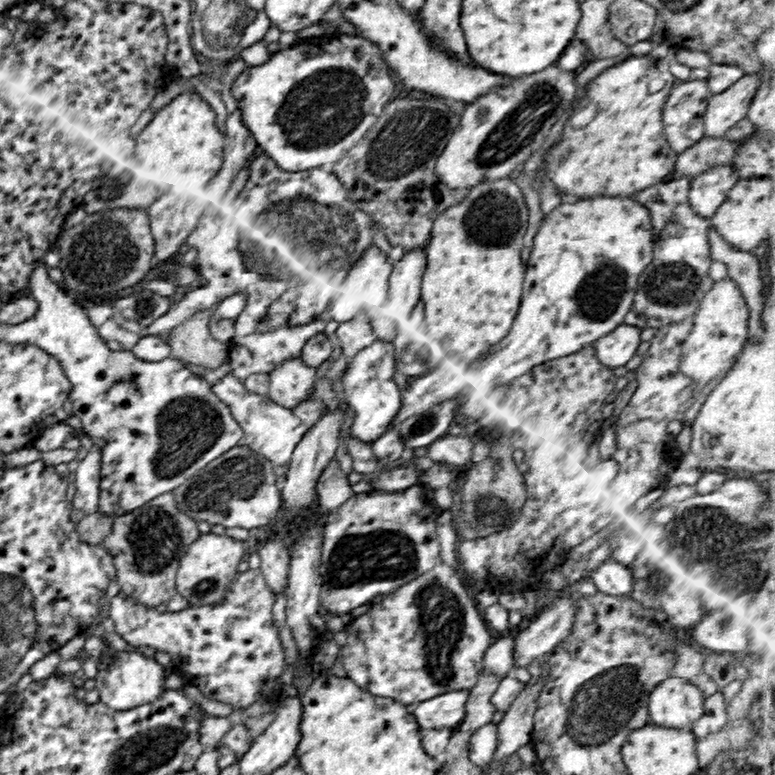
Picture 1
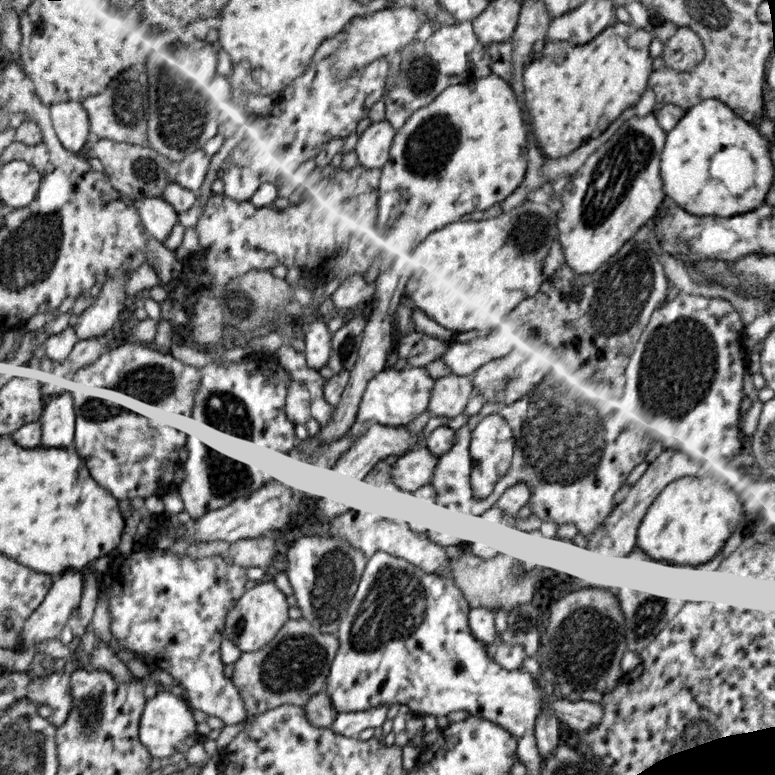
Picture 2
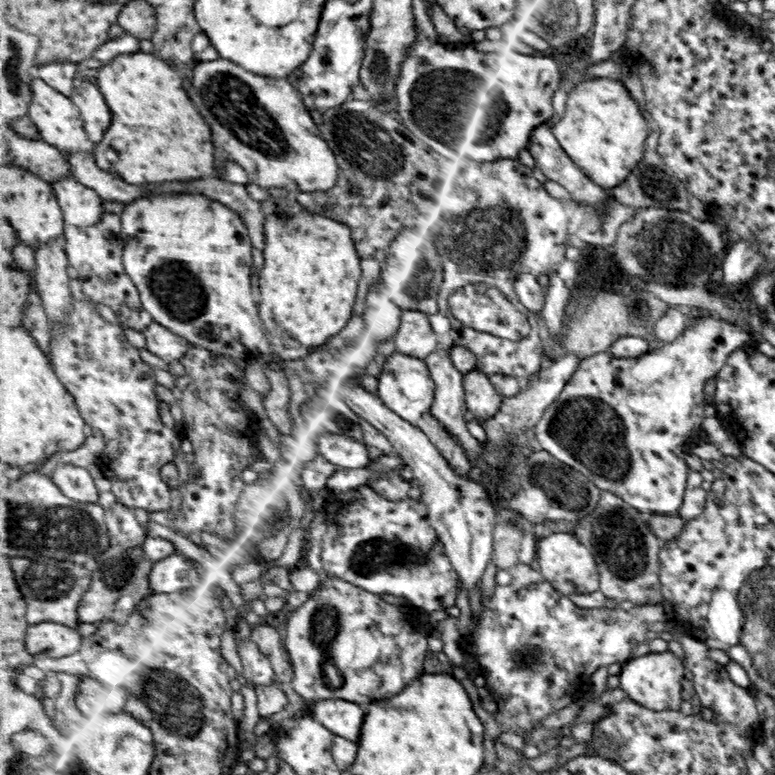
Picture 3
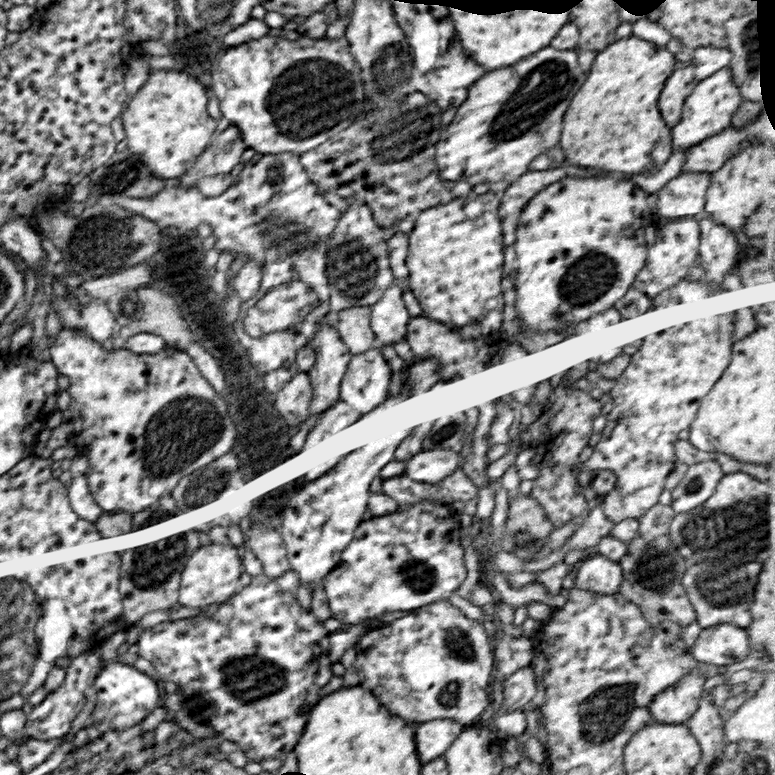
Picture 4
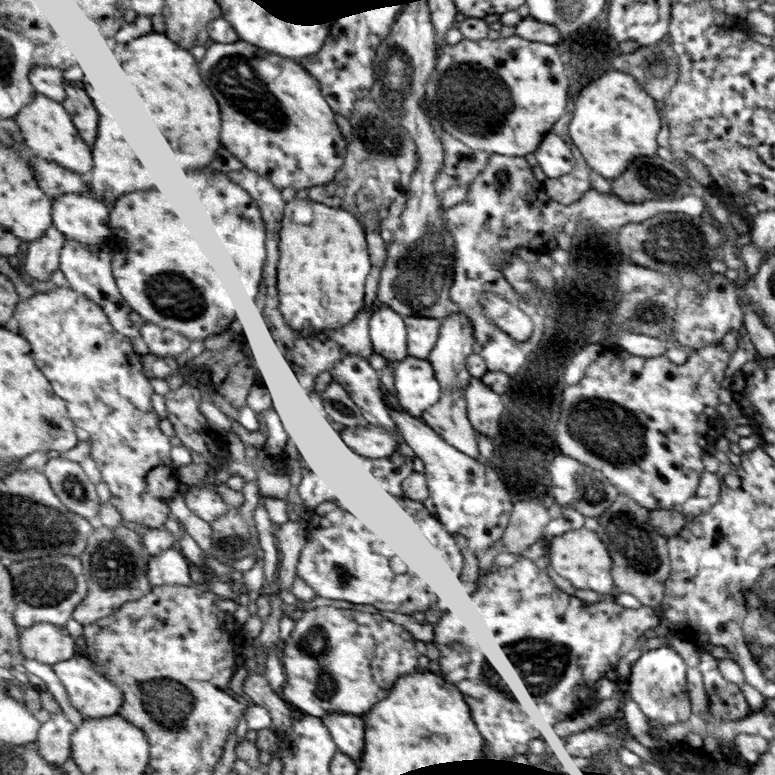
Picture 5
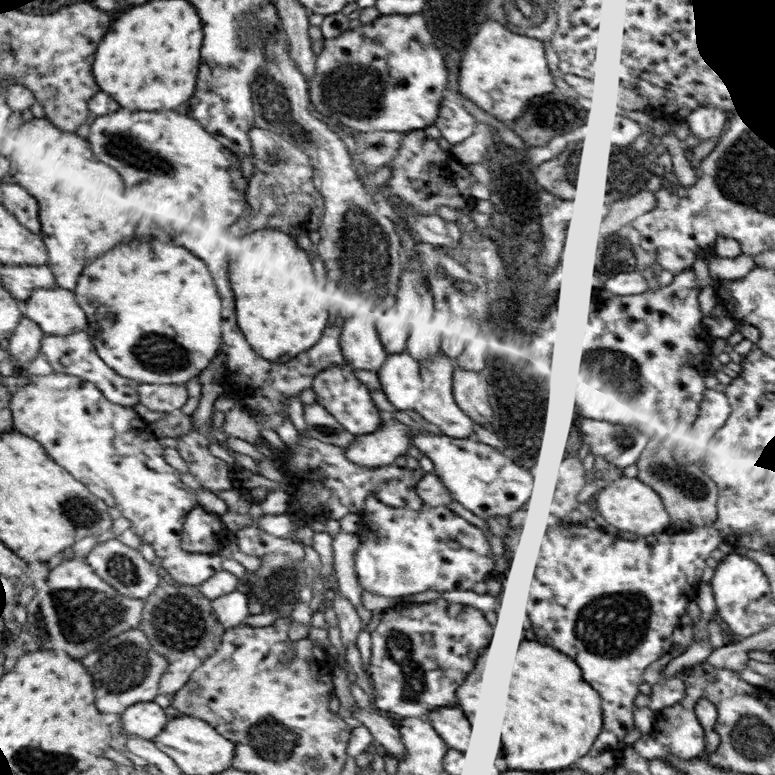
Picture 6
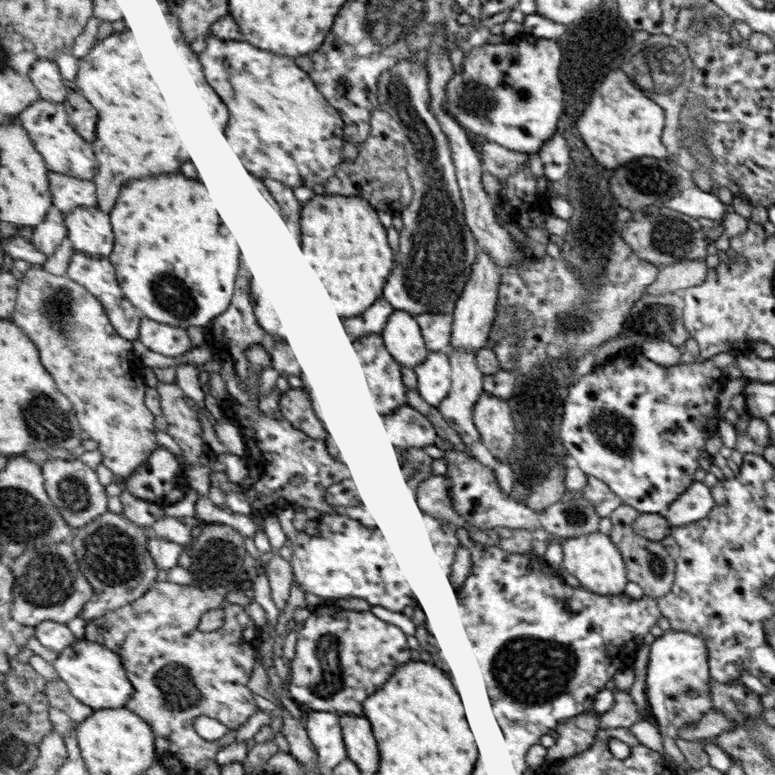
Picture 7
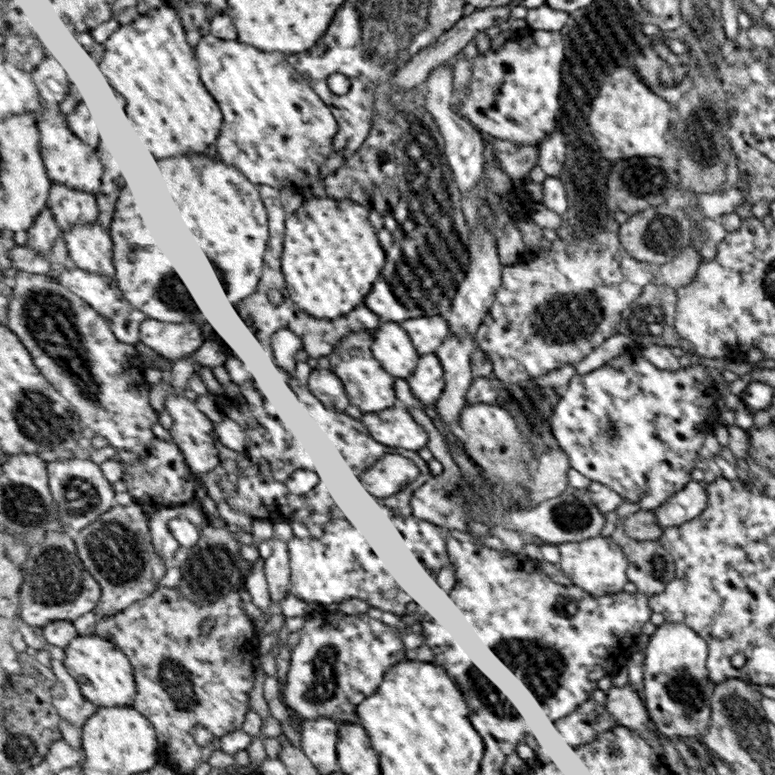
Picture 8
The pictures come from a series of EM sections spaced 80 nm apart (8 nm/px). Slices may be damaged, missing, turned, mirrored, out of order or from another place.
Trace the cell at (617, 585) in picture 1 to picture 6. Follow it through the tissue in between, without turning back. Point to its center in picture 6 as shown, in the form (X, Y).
(233, 609)

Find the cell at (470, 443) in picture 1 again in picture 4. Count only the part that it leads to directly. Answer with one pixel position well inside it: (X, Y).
(428, 466)

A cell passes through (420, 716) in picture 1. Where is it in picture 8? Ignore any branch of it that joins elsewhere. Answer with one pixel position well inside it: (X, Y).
(359, 762)

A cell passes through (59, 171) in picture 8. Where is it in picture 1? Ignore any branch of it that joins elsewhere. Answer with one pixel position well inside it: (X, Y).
(724, 109)

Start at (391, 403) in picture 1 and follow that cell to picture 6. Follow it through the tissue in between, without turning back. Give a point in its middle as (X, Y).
(401, 377)

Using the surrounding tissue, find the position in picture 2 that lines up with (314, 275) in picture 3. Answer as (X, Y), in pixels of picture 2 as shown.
(480, 277)

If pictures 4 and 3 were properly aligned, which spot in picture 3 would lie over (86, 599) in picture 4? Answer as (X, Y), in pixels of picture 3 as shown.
(693, 588)

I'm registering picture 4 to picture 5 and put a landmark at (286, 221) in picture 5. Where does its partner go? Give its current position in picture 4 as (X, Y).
(492, 217)

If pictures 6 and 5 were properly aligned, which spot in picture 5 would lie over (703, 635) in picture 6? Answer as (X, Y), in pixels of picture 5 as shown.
(611, 711)

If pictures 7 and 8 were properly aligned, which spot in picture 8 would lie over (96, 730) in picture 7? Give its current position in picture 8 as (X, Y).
(99, 730)

